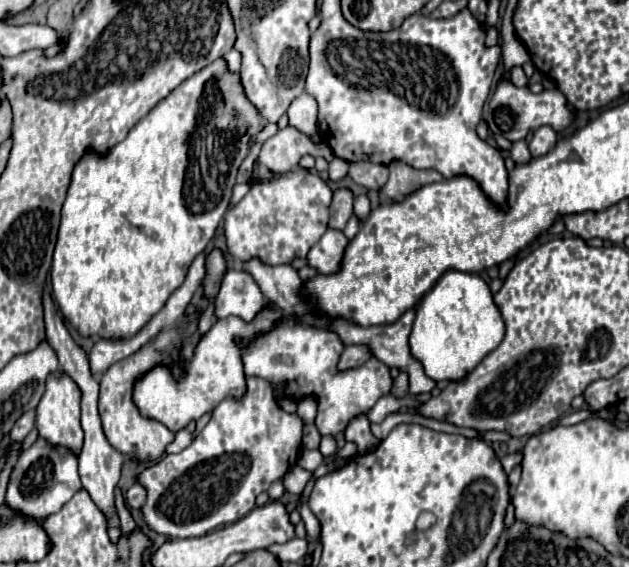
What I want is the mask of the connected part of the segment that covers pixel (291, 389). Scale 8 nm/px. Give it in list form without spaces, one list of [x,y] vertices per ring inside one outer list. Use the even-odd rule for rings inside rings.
[[[285,318],[277,324],[275,330],[259,336],[249,344],[247,352],[243,354],[245,374],[263,378],[271,382],[273,388],[283,386],[285,396],[291,400],[315,396],[317,400],[315,425],[323,436],[325,434],[335,436],[345,430],[349,420],[367,414],[381,396],[389,394],[393,384],[389,368],[377,358],[369,358],[361,368],[345,372],[337,370],[343,348],[345,346],[341,338],[333,330],[307,326],[291,318]]]

